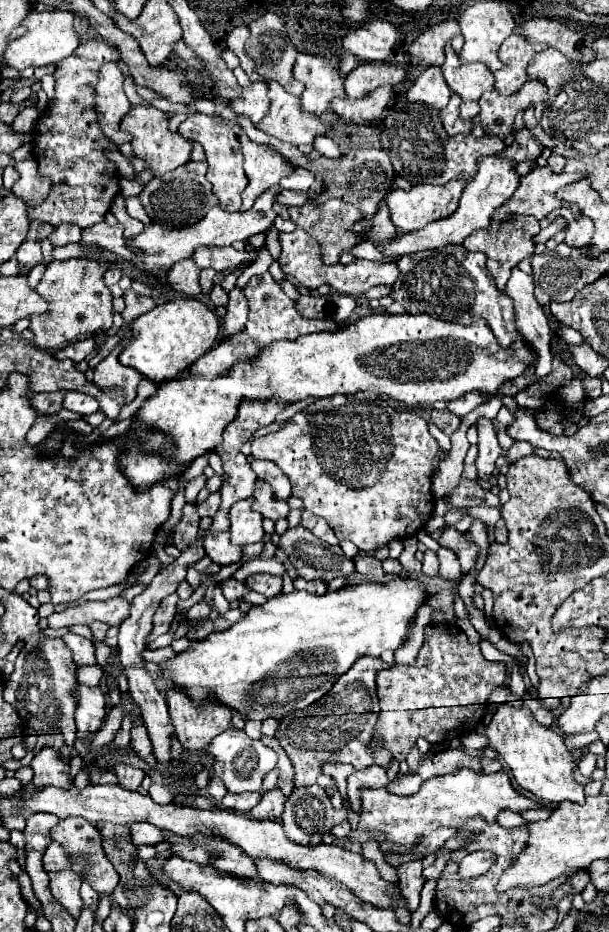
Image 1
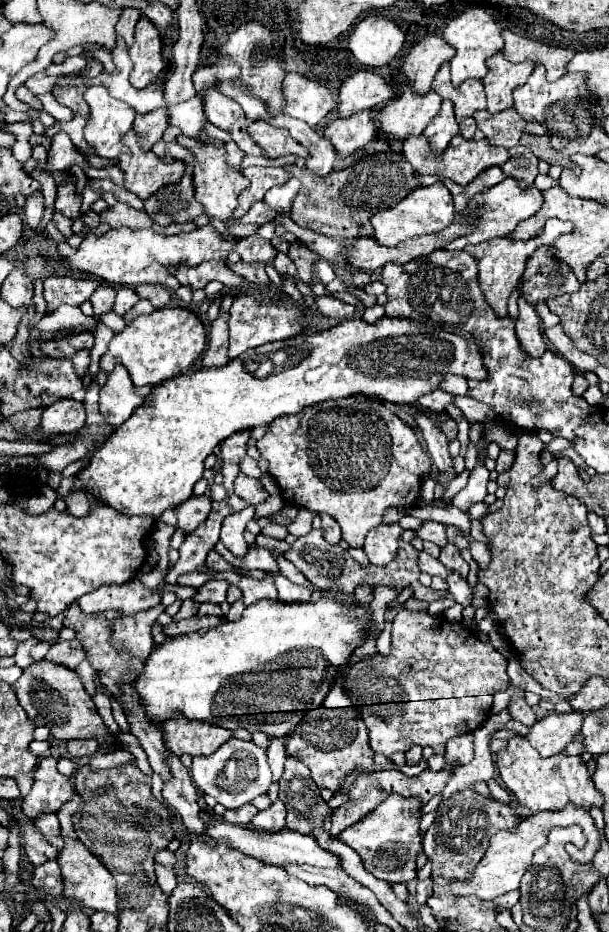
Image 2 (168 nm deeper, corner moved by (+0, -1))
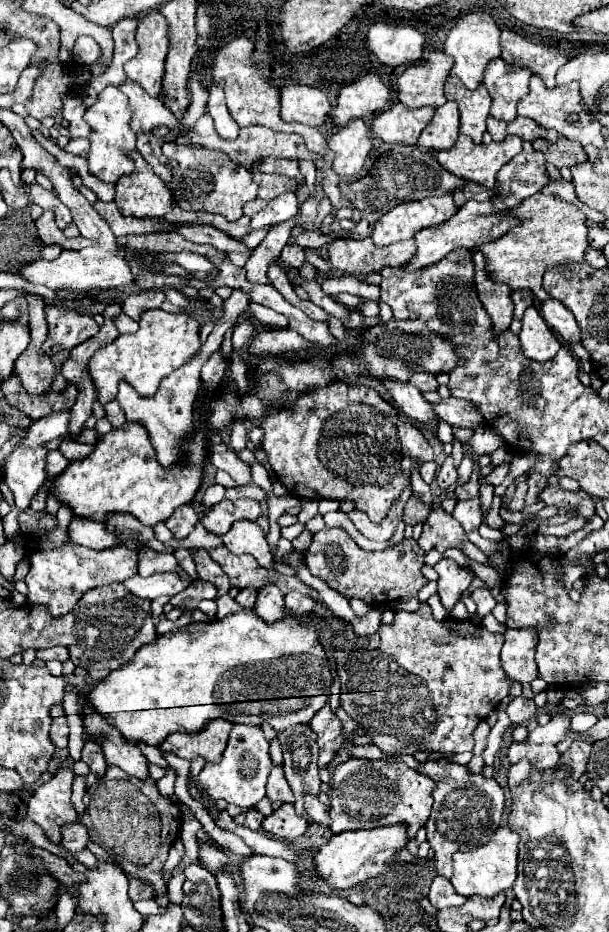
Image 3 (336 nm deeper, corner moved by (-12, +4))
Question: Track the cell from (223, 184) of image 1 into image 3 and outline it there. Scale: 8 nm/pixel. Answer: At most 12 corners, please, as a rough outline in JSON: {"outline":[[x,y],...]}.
{"outline":[[177,145],[169,189],[183,211],[243,215],[253,175],[221,153]]}

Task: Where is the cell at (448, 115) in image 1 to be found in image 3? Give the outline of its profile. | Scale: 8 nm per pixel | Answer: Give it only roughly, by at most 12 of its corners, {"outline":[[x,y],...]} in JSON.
{"outline":[[453,101],[435,109],[417,145],[451,149],[459,135]]}

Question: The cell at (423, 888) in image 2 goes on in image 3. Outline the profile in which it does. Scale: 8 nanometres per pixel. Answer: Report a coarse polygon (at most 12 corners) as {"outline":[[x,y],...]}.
{"outline":[[435,877],[429,901],[435,909],[461,907],[459,897],[445,877]]}

